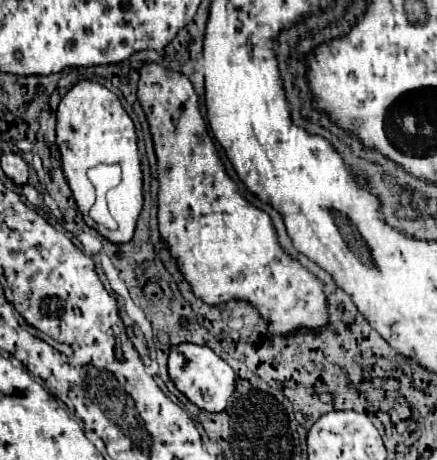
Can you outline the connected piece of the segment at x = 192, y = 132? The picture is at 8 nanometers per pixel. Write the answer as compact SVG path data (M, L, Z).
M144 64L138 102L146 114L156 152L158 230L196 298L208 306L244 300L258 310L268 332L276 336L290 336L302 328L316 332L328 326L322 282L284 252L272 218L248 202L226 174L206 132L192 82L160 64Z

